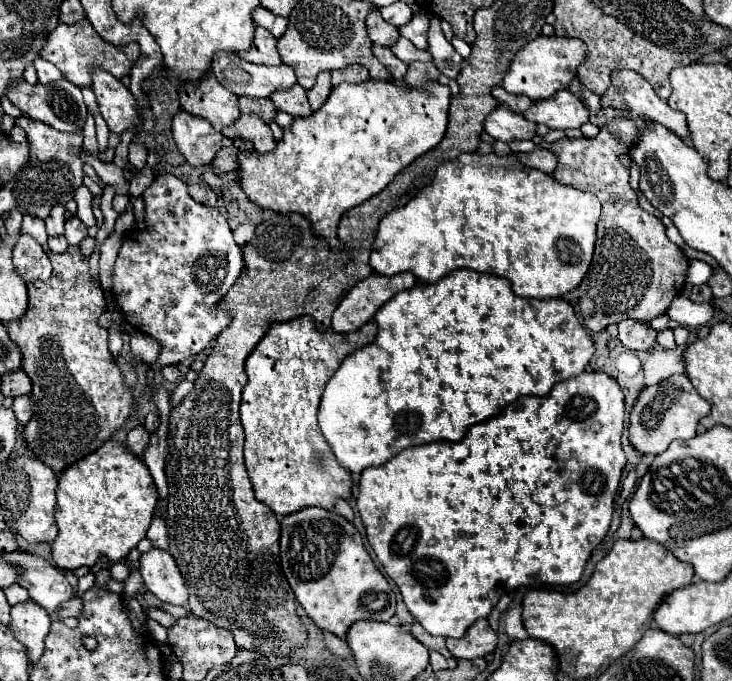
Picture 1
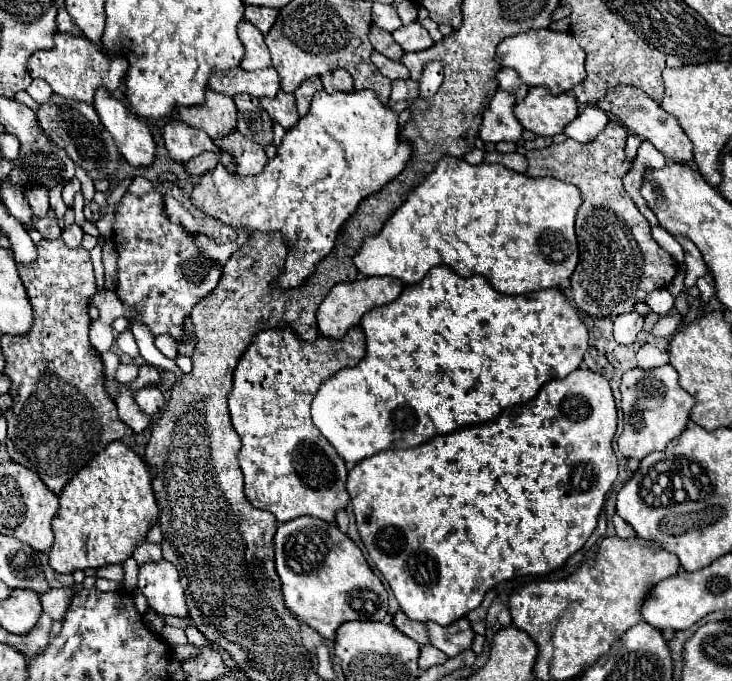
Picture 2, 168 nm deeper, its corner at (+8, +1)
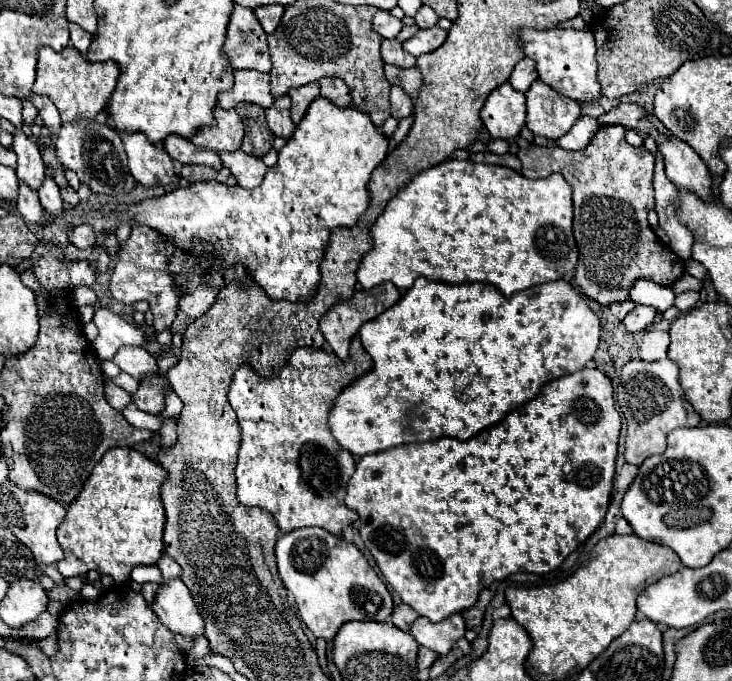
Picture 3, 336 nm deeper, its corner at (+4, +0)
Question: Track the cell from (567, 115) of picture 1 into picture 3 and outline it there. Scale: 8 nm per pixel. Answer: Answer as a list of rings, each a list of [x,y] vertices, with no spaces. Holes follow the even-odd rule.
[[[535,80],[527,90],[527,128],[543,138],[557,140],[579,120],[579,102],[559,96],[549,84]]]

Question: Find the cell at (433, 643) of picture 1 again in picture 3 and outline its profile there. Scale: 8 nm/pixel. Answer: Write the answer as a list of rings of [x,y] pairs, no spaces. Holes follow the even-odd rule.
[[[399,604],[393,612],[391,612],[391,622],[403,630],[403,632],[409,632],[409,626],[413,620],[417,620],[419,614],[415,610],[411,610],[407,604]]]

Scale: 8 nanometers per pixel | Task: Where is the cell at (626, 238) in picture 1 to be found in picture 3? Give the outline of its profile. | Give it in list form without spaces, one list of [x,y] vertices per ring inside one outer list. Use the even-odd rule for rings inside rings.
[[[619,124],[601,126],[599,132],[595,132],[589,146],[577,152],[561,150],[557,146],[537,146],[531,142],[527,148],[521,148],[517,156],[523,164],[521,174],[525,178],[541,178],[541,176],[549,176],[551,172],[559,172],[571,184],[573,208],[575,208],[573,230],[575,230],[575,240],[579,248],[575,282],[579,284],[583,294],[597,300],[599,304],[611,304],[611,302],[627,300],[631,282],[635,282],[637,278],[645,278],[661,286],[673,286],[673,282],[681,278],[681,274],[685,272],[683,260],[673,250],[669,250],[667,244],[663,244],[657,238],[657,234],[653,232],[653,228],[647,222],[647,214],[655,206],[653,186],[651,186],[653,154],[645,146],[635,148],[627,144],[623,126]]]

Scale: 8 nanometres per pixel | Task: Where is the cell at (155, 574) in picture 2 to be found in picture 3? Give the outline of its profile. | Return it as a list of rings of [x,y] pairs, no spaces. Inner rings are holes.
[[[179,578],[163,584],[157,590],[153,600],[153,612],[157,614],[161,624],[173,634],[181,634],[191,640],[205,634],[203,616],[197,610],[189,588]]]

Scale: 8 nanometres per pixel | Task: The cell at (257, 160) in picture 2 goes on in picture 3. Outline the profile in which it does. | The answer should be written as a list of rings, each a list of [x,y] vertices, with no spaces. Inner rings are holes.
[[[241,150],[235,152],[221,152],[219,154],[221,164],[231,170],[231,174],[237,178],[237,184],[241,188],[257,188],[263,182],[263,176],[267,172],[267,166],[261,158],[253,158],[249,154],[243,154]]]

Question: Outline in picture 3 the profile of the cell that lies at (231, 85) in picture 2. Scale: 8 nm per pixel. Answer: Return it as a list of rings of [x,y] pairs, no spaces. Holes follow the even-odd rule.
[[[235,70],[235,84],[231,90],[219,94],[219,106],[225,110],[235,108],[239,102],[257,104],[261,108],[269,108],[273,104],[269,92],[269,74],[261,74],[255,70]]]

